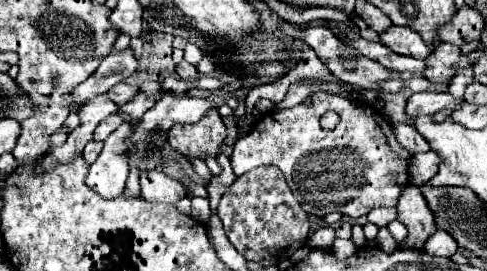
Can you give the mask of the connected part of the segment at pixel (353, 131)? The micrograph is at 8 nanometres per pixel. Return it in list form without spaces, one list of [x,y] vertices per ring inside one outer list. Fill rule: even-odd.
[[[315,92],[313,94],[315,102],[311,106],[299,104],[289,110],[275,110],[269,114],[263,114],[257,118],[253,128],[247,132],[247,136],[239,138],[233,156],[231,156],[231,166],[237,176],[263,166],[263,164],[273,164],[277,166],[283,174],[285,180],[297,198],[297,202],[303,206],[307,214],[313,216],[325,216],[329,212],[339,212],[349,218],[359,218],[369,214],[375,206],[395,206],[401,190],[407,186],[407,162],[409,162],[409,152],[399,146],[391,122],[375,112],[371,106],[365,106],[361,102],[351,102],[347,98],[329,94],[329,92]],[[325,112],[337,112],[339,114],[339,124],[333,130],[323,130],[319,126],[319,120]]]

